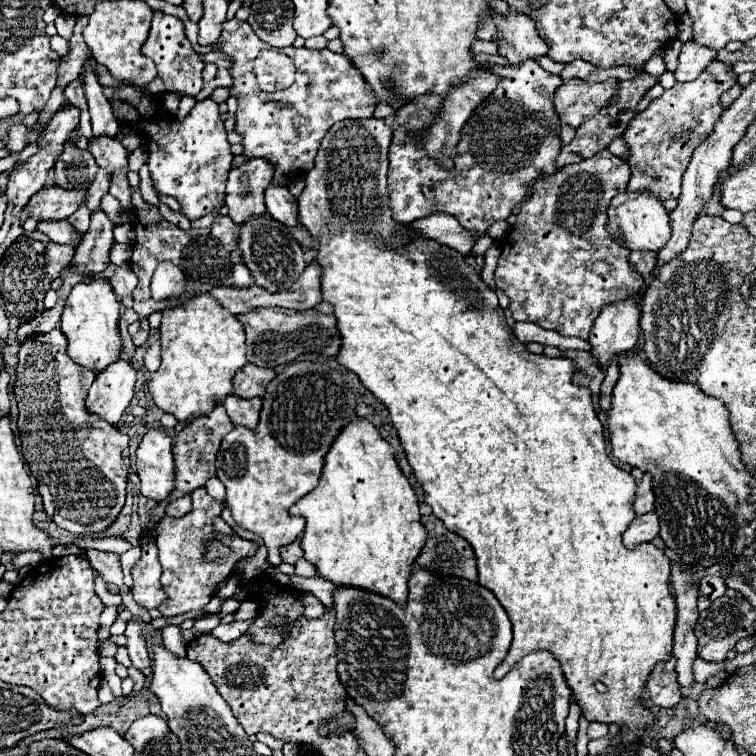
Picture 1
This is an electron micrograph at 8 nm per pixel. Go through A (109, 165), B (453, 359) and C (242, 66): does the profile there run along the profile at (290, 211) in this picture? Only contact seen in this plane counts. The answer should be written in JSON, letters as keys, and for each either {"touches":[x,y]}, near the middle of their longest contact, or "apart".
{"A":"apart","B":{"touches":[297,213]},"C":{"touches":[279,185]}}

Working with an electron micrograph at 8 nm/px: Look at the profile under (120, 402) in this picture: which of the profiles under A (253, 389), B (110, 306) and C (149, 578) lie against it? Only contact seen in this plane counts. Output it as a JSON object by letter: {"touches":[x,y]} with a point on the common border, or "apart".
{"A":"apart","B":{"touches":[108,366]},"C":"apart"}

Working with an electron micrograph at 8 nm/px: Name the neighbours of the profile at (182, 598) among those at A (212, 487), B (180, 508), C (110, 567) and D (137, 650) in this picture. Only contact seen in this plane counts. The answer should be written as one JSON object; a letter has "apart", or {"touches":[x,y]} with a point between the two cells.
{"A":{"touches":[212,496]},"B":{"touches":[186,513]},"C":"apart","D":"apart"}

